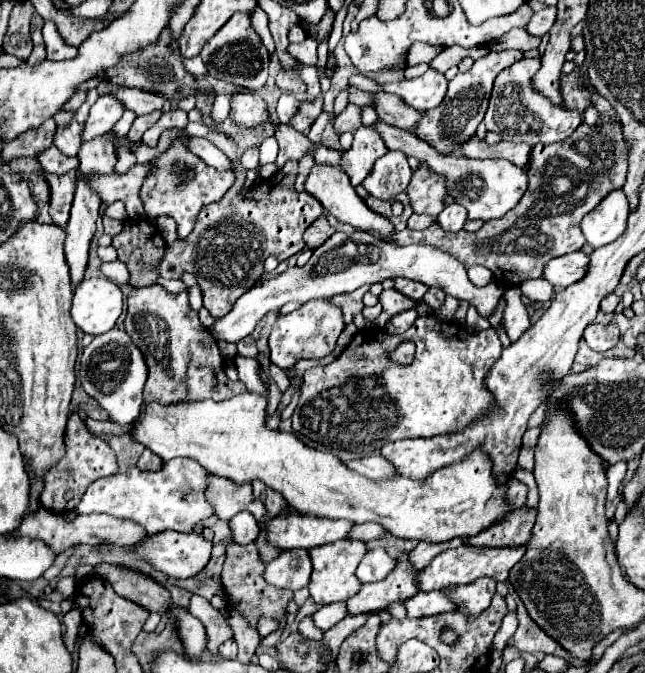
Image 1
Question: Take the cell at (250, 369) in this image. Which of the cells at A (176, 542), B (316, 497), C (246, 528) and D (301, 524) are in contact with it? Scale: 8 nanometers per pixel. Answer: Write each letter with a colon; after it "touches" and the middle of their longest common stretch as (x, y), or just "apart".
A: apart
B: touches (257, 392)
C: apart
D: apart

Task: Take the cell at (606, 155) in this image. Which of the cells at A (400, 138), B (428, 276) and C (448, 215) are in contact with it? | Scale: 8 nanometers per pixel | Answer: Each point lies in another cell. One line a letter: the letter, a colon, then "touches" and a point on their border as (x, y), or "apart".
A: touches (515, 204)
B: touches (435, 247)
C: touches (446, 229)

